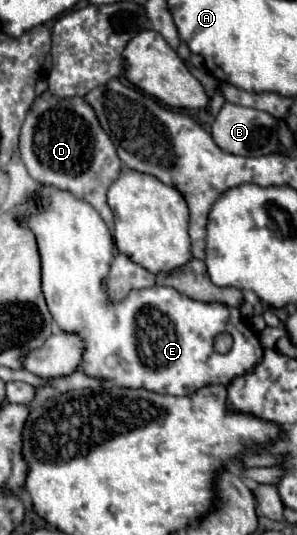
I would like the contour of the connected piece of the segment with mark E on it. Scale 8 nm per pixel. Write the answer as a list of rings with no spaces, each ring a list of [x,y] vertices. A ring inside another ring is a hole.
[[[48,185],[36,191],[34,197],[40,197],[46,205],[40,207],[36,215],[24,219],[24,225],[28,225],[34,231],[38,241],[38,251],[42,257],[42,291],[58,327],[64,333],[74,333],[84,341],[80,369],[86,375],[110,381],[112,385],[126,389],[144,387],[160,395],[190,395],[204,385],[212,385],[212,383],[228,385],[232,379],[252,373],[254,367],[262,361],[264,347],[256,331],[244,325],[240,311],[234,307],[226,307],[220,303],[192,301],[172,287],[158,287],[158,285],[150,289],[134,291],[134,295],[128,295],[116,307],[108,299],[104,287],[104,279],[108,275],[114,255],[114,239],[106,223],[102,221],[100,213],[96,213],[92,205],[74,197],[72,193]],[[222,331],[234,337],[234,345],[228,353],[216,353],[212,347],[214,337]]]

